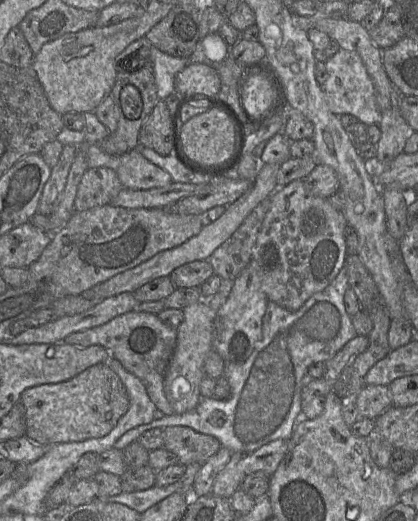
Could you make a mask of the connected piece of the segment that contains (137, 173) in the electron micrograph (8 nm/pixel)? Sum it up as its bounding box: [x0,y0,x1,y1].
[116,149,173,190]

